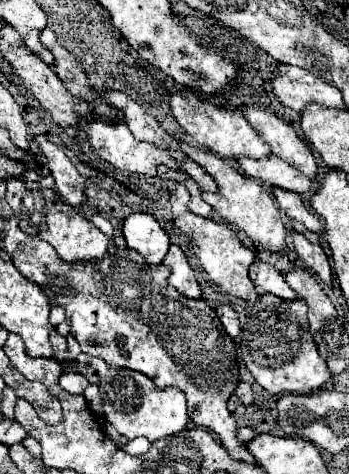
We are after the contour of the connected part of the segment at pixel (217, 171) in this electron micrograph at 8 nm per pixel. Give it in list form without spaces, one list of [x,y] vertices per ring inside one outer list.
[[[182,142],[182,150],[186,150],[186,154],[190,154],[190,158],[194,162],[198,162],[218,182],[220,192],[218,194],[202,192],[202,198],[218,212],[218,216],[224,218],[226,224],[232,224],[236,230],[242,230],[256,246],[262,246],[268,252],[280,252],[286,248],[288,232],[286,232],[282,214],[278,210],[278,204],[272,200],[272,194],[264,186],[260,186],[252,178],[240,174],[236,168],[232,168],[228,162],[220,160],[218,156],[214,156],[208,150],[192,148],[184,142]]]

